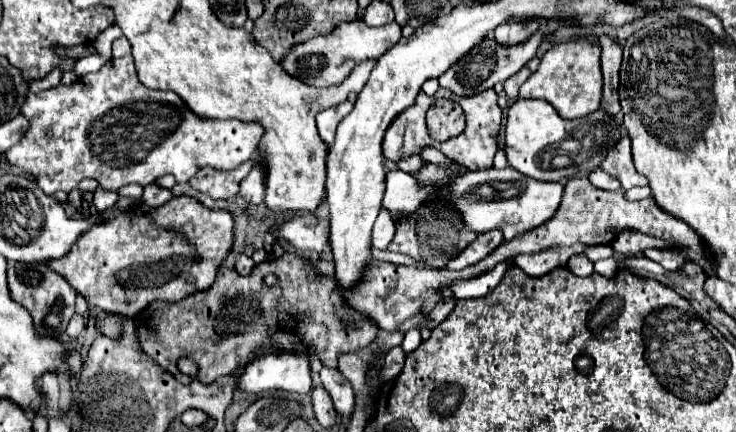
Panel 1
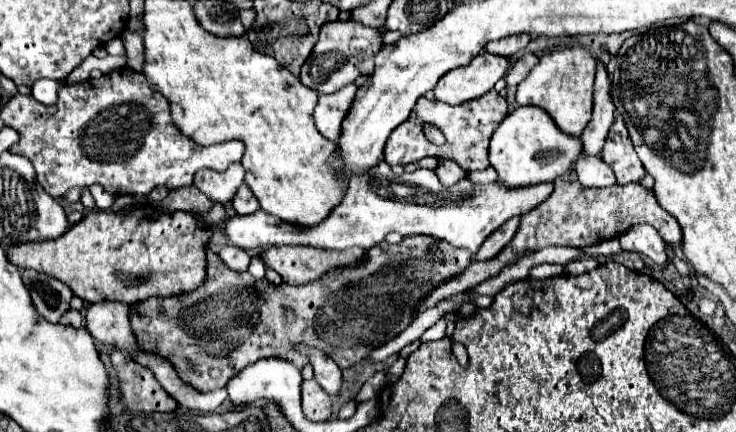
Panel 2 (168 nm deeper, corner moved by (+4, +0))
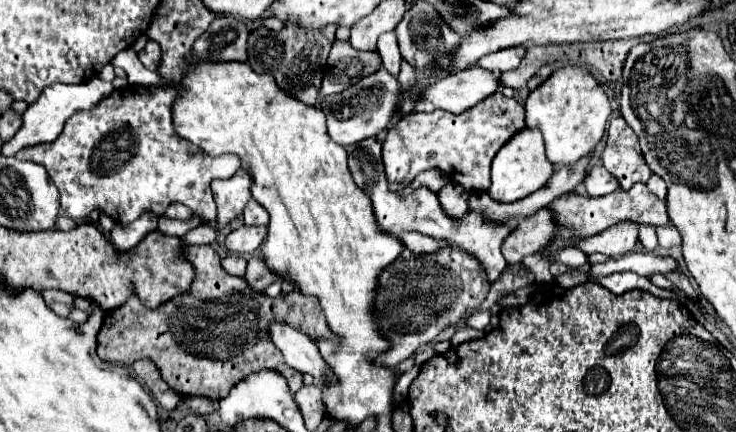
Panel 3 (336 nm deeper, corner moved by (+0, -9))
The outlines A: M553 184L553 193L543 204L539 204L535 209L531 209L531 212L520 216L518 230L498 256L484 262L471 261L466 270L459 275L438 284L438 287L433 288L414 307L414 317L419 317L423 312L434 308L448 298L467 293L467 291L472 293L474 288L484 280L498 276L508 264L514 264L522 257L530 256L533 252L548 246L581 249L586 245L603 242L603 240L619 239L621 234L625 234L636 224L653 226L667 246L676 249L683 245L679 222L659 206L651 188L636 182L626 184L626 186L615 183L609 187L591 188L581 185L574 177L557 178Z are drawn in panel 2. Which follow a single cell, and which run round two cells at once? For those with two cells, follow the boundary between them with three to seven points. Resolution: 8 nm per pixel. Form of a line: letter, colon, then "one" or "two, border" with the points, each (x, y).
A: one

